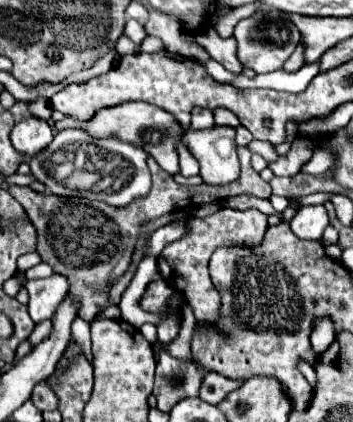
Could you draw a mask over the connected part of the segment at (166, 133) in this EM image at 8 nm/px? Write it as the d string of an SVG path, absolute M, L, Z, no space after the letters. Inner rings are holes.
M123 102L119 106L113 108L103 108L95 114L93 120L89 122L77 122L73 118L63 118L61 122L55 124L57 130L65 130L65 128L83 128L89 134L103 138L103 136L111 136L117 134L119 138L133 142L137 146L145 146L145 150L159 162L159 166L163 170L167 170L169 174L179 174L179 162L177 162L177 144L181 144L181 138L185 134L185 128L165 110L147 104L147 102ZM153 132L153 136L151 136Z

